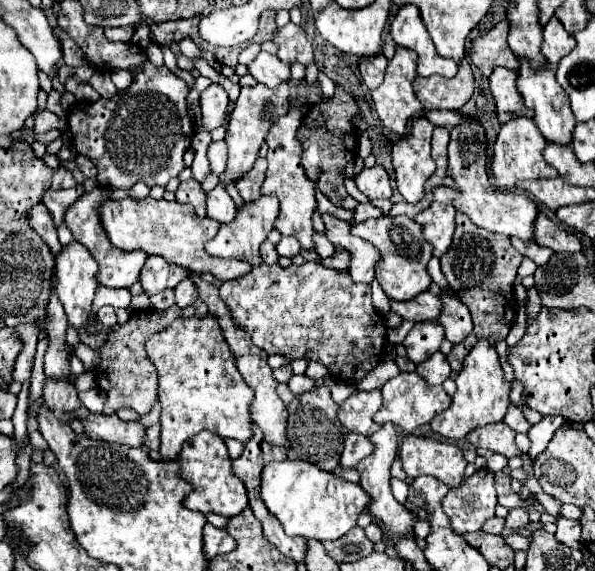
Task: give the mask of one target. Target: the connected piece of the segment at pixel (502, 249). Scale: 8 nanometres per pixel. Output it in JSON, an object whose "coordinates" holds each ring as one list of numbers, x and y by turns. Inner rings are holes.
{"coordinates":[[457,213,457,229,453,245,441,257,441,271,449,287,455,291,455,295,469,307,475,327,471,335,463,343,455,345,451,355,447,355,447,361,453,371,461,371,467,353,473,349,473,345,479,339,485,339,489,341,491,347,495,347,499,341,507,337,511,325,515,323,515,311,511,309,513,281,517,275,517,267,521,265,521,259,523,255,511,245,509,237,499,233,489,233,477,227,465,213]]}

